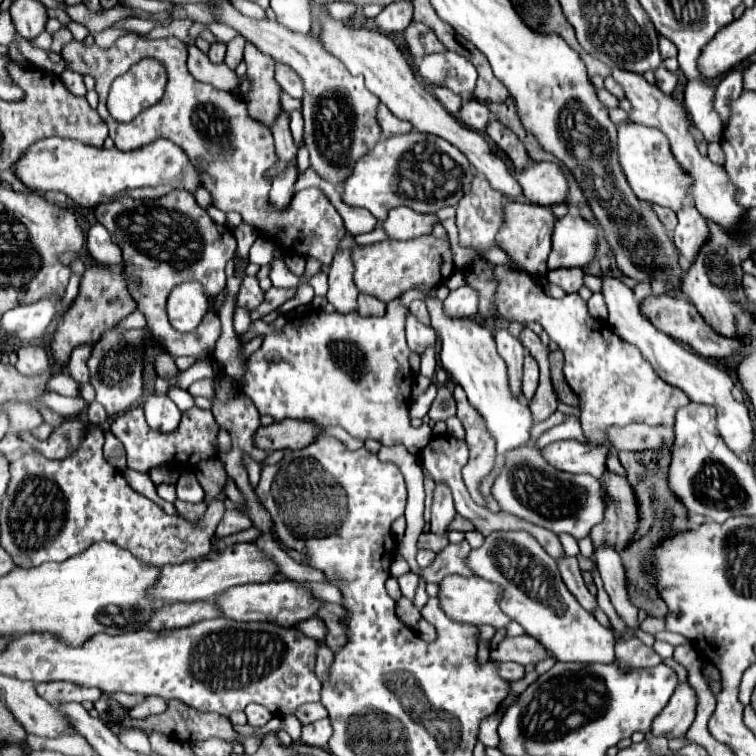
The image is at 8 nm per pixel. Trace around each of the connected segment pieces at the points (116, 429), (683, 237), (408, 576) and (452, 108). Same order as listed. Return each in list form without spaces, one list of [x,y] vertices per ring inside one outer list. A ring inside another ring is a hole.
[[[134,406],[126,410],[124,414],[116,416],[110,424],[110,430],[114,436],[124,444],[126,448],[126,458],[128,458],[128,468],[138,470],[138,472],[148,472],[154,466],[174,466],[178,470],[194,470],[200,462],[204,460],[214,460],[218,450],[216,450],[216,434],[218,434],[218,424],[214,422],[214,416],[210,410],[200,410],[200,408],[190,408],[188,412],[182,414],[180,426],[170,432],[162,434],[156,430],[150,430],[150,426],[144,420],[144,410],[142,406]]]
[[[682,206],[678,210],[678,226],[674,230],[674,246],[680,250],[680,254],[692,262],[698,254],[700,246],[708,238],[706,218],[702,218],[696,210],[696,206]]]
[[[406,572],[406,574],[398,576],[396,580],[398,580],[400,588],[402,588],[402,594],[412,600],[412,598],[414,598],[414,590],[416,590],[416,586],[418,586],[418,576],[416,576],[414,572]]]
[[[434,88],[434,96],[442,102],[442,106],[452,114],[458,116],[460,108],[462,108],[462,96],[450,92],[450,90],[442,90],[442,88]]]

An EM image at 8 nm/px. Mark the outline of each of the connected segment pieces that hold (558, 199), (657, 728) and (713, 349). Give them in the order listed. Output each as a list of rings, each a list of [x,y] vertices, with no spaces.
[[[530,162],[526,170],[512,170],[524,196],[532,204],[554,206],[564,204],[568,198],[568,180],[560,166],[552,162]]]
[[[688,682],[678,684],[670,702],[668,702],[668,706],[654,720],[652,734],[654,736],[664,734],[668,738],[684,736],[686,730],[690,728],[690,724],[696,718],[696,706],[698,706],[696,690]]]
[[[650,296],[642,302],[642,310],[644,314],[650,318],[650,322],[654,322],[654,326],[658,326],[658,330],[662,330],[664,334],[670,334],[670,338],[688,344],[696,354],[704,356],[704,358],[730,358],[730,356],[738,356],[744,348],[744,340],[742,338],[730,338],[730,336],[722,336],[718,334],[704,318],[702,314],[698,314],[696,306],[684,298],[672,298],[672,296]]]

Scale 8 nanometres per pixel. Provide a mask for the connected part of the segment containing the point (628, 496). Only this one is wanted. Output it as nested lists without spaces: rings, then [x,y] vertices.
[[[606,472],[600,482],[604,484],[604,520],[590,532],[594,546],[598,542],[608,542],[616,550],[622,550],[638,526],[638,510],[634,502],[634,492],[626,478]]]

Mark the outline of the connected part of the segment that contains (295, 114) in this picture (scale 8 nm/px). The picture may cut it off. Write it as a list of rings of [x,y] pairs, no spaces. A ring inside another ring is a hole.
[[[292,110],[288,112],[290,114],[290,130],[292,130],[292,136],[294,136],[294,142],[300,144],[302,142],[302,112],[300,110]]]

